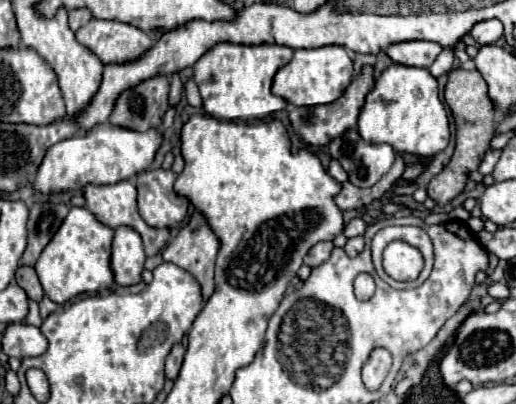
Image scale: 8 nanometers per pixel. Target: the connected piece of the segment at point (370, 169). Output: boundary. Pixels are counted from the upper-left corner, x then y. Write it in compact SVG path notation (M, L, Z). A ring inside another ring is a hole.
M349 129L339 139L333 139L329 153L341 163L349 181L357 187L373 187L395 161L395 151L389 145L365 143L357 129Z

